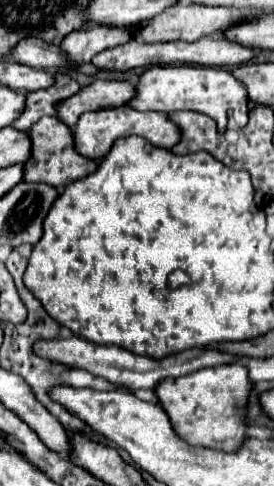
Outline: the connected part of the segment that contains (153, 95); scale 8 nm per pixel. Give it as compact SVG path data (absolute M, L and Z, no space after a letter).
M153 65L149 67L139 78L137 82L137 94L135 98L129 102L131 108L135 110L157 110L157 112L175 112L175 110L195 110L201 114L211 116L217 124L219 130L223 132L229 120L229 114L233 116L235 124L239 128L243 128L247 124L249 118L249 96L247 96L247 88L243 86L243 82L239 82L229 70L223 68L207 68L207 66L173 66L173 65Z

